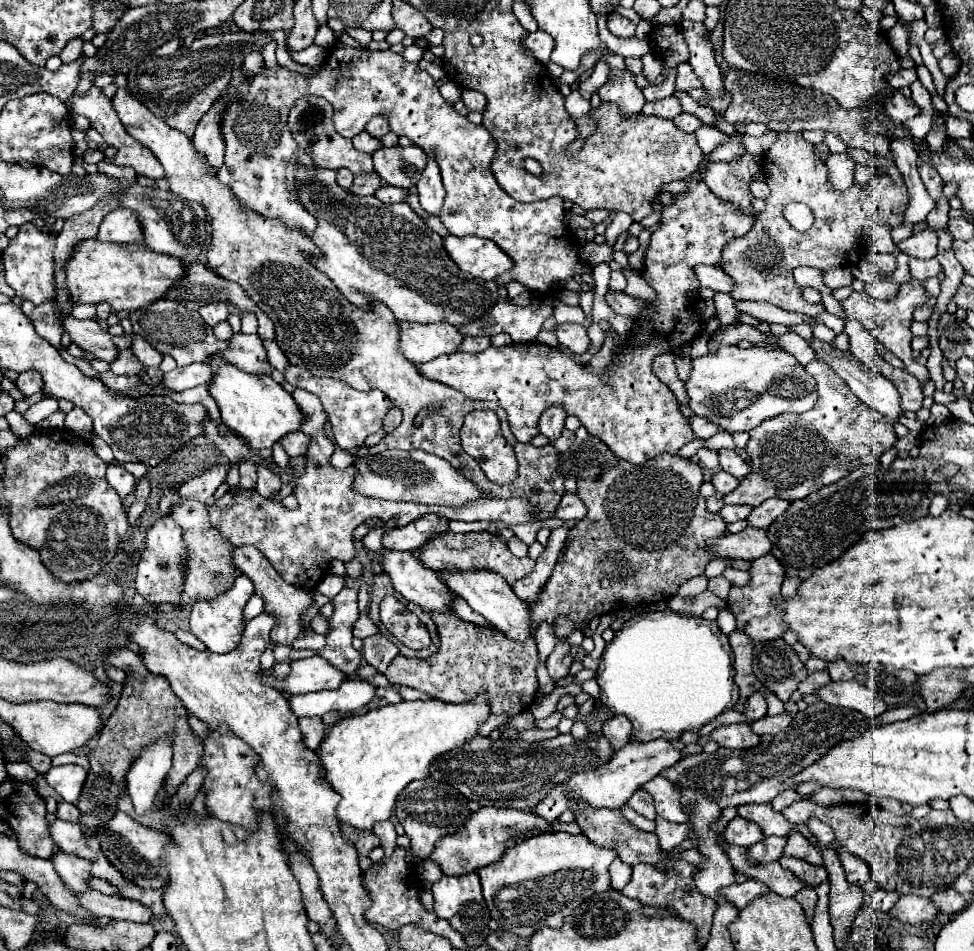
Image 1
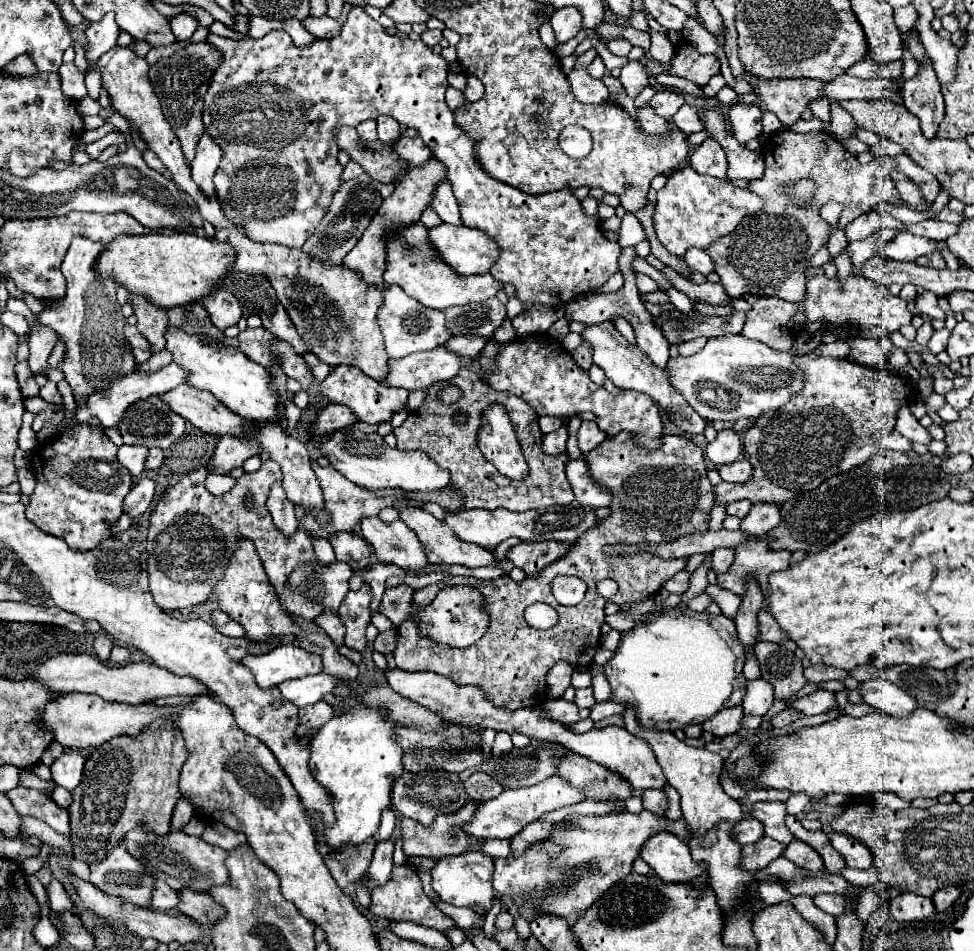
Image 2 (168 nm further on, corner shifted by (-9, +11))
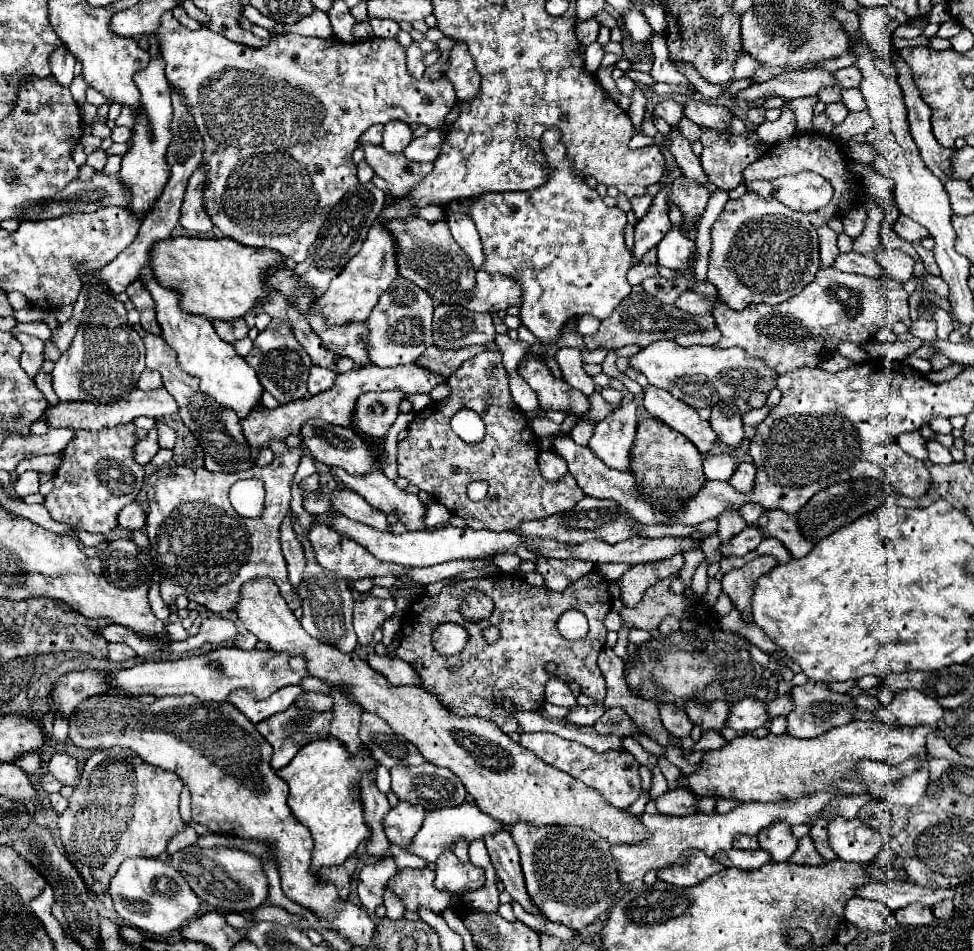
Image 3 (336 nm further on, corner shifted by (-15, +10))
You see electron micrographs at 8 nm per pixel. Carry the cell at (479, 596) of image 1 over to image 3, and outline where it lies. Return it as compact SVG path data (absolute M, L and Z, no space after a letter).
M331 468L331 474L341 484L341 488L349 488L361 494L373 508L385 514L397 514L399 522L407 526L407 530L427 530L425 526L425 504L417 494L409 494L395 486L383 472L367 474L367 476L351 476L345 470Z

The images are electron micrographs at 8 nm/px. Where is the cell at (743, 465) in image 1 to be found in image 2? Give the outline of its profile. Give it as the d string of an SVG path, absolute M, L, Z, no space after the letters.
M721 429L717 431L715 441L707 443L705 455L711 463L715 465L725 465L725 463L735 463L741 457L741 439L733 429Z

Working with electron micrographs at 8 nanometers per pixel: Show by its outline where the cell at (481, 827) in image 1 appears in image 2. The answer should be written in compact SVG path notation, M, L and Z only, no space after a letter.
M469 801L467 805L461 807L461 811L453 813L453 815L441 815L441 817L435 817L433 825L429 825L429 827L421 825L419 821L401 817L399 823L401 823L403 853L405 853L407 857L433 857L433 859L439 859L439 857L445 857L445 855L461 855L461 853L465 853L469 845L481 843L479 839L473 839L473 837L467 837L465 833L461 833L461 825L465 825L467 821L471 821L475 809L477 809L477 805Z

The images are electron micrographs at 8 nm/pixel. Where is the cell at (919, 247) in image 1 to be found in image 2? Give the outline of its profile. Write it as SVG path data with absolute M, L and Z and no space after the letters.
M901 231L879 249L879 255L889 257L893 261L915 261L921 255L935 253L939 247L945 247L945 243L943 241L937 243L937 241Z

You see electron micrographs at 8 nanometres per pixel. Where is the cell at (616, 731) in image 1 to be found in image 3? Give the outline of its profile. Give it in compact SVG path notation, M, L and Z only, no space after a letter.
M595 704L595 706L575 706L571 712L569 712L569 716L567 716L567 720L571 720L571 722L575 722L575 724L579 724L579 726L593 726L603 714L605 714L605 706L603 704Z

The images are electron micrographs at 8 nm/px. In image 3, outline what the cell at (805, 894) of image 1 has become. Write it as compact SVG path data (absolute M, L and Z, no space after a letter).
M849 898L845 904L845 920L853 922L861 930L871 930L871 932L891 932L897 928L895 914L887 910L887 906L873 902L873 900L863 900L863 898Z

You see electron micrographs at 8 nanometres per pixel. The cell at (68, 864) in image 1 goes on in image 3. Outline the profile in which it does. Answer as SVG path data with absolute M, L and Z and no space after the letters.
M127 858L117 874L109 882L109 894L113 898L115 912L131 926L149 934L171 934L177 932L187 920L191 920L201 902L187 886L179 870L163 860L155 858Z

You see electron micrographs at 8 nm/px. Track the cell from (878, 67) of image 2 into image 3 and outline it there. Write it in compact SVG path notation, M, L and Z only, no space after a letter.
M851 66L851 68L841 68L835 72L835 78L839 78L839 82L843 82L843 88L859 88L863 74L859 68Z

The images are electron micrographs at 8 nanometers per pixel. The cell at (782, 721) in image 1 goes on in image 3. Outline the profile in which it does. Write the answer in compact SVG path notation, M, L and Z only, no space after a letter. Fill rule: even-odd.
M809 680L803 686L795 686L795 708L793 712L787 716L787 734L797 736L797 738L813 738L817 734L823 734L835 726L843 726L847 722L851 722L851 714L855 710L855 706L851 704L851 696L849 694L837 694L831 692L827 688L827 684L823 682L813 682ZM809 688L817 688L817 692L809 692Z

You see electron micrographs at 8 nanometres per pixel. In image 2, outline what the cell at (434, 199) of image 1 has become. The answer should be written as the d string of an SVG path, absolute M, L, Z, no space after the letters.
M443 181L443 183L437 185L437 193L435 193L435 199L433 199L431 207L437 211L437 215L441 217L443 223L461 225L459 205L457 205L457 199L453 197L451 183L449 183L449 181Z

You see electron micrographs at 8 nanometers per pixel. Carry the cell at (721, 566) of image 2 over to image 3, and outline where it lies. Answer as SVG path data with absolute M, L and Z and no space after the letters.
M737 510L723 512L723 514L719 516L719 530L717 530L717 534L719 534L721 542L729 542L729 540L731 540L735 534L739 534L743 528L747 528L747 524L745 524L745 520L739 516Z

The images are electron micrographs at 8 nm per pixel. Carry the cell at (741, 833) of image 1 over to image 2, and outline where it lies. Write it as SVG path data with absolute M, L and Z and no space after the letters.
M743 819L739 821L733 829L731 829L731 837L739 843L739 845L751 845L757 843L763 837L763 829L761 823L757 819Z

